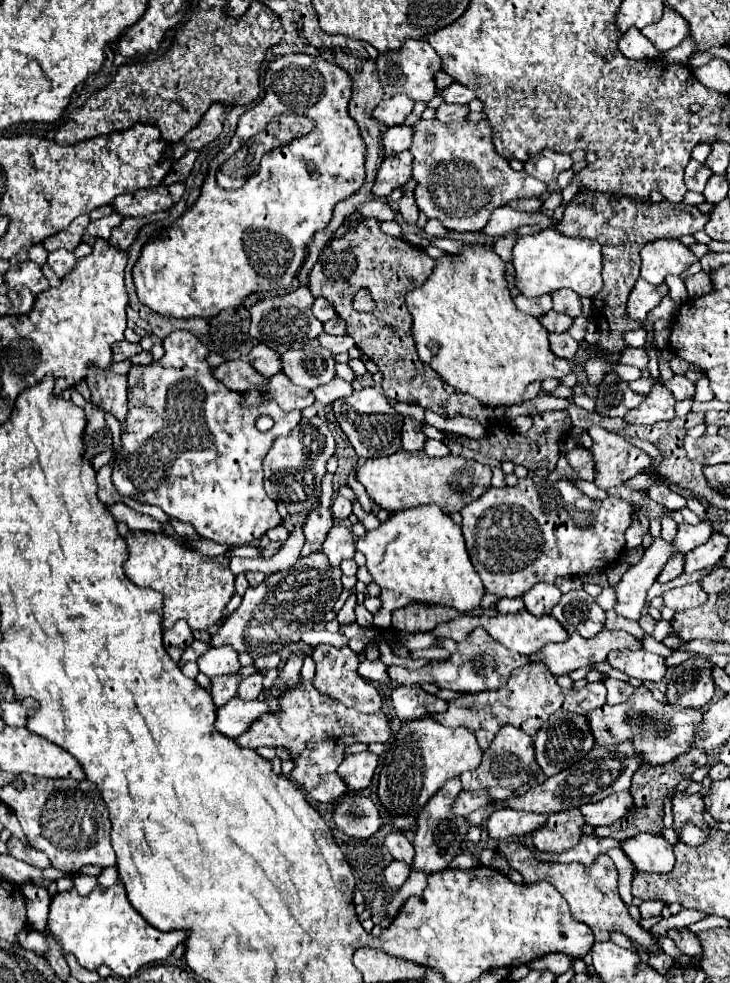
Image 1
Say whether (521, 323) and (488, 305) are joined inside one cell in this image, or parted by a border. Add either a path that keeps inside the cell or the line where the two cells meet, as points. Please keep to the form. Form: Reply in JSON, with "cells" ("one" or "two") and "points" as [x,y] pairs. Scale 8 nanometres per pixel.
{"cells":"one","points":[[503,315]]}

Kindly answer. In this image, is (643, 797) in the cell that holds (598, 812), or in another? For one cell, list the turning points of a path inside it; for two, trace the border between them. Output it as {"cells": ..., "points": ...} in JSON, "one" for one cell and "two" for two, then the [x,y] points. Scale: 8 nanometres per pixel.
{"cells":"two","points":[[595,827],[611,826],[631,815],[634,803],[629,791]]}

